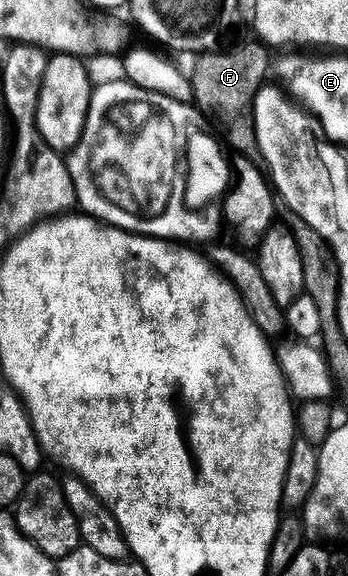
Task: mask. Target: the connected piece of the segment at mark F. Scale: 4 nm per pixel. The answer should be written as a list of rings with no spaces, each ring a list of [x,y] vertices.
[[[253,42],[249,52],[202,52],[194,62],[193,100],[196,107],[210,121],[221,127],[220,135],[224,143],[229,144],[238,156],[250,158],[260,157],[259,142],[255,138],[255,122],[253,121],[253,99],[255,94],[266,83],[265,75],[271,72],[271,56],[266,45]]]

